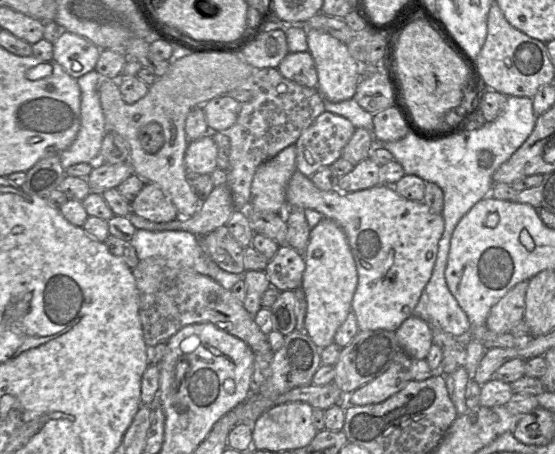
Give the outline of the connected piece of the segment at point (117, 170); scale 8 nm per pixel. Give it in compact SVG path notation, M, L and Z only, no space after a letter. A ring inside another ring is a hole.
M96 161L94 168L87 177L91 192L103 193L104 191L117 188L121 182L134 173L129 162L107 164Z

